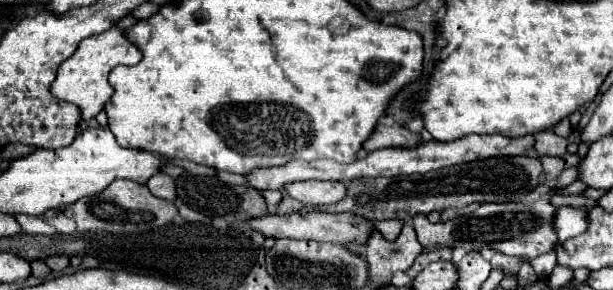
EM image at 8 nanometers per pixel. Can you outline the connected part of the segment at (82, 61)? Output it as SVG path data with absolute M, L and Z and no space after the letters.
M111 28L103 34L95 34L91 38L81 40L77 50L73 52L73 56L67 58L67 62L63 62L59 66L57 78L51 84L51 92L55 96L59 96L59 100L77 104L81 108L83 120L95 118L103 110L103 104L113 94L113 88L107 82L109 72L119 64L125 64L125 66L139 64L141 56L143 54L139 52L139 48L135 48L135 44L131 44L131 40L127 38L125 28Z

